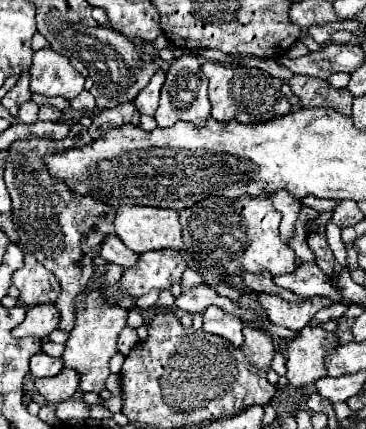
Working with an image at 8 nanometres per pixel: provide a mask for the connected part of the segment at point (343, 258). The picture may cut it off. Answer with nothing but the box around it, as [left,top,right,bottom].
[325,221,347,269]

